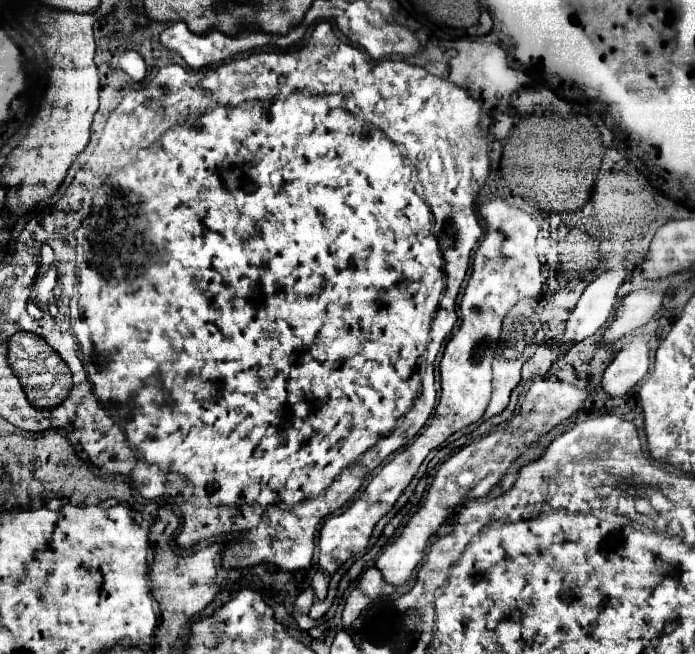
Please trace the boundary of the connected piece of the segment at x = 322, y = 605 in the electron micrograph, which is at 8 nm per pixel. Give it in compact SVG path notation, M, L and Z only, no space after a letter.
M335 577L335 579L331 581L327 597L325 597L323 601L315 601L315 603L313 603L313 607L311 607L311 611L309 611L309 617L319 619L319 617L323 617L323 615L329 611L331 603L333 603L333 599L335 599L335 591L337 591L337 579L339 579L339 577Z

